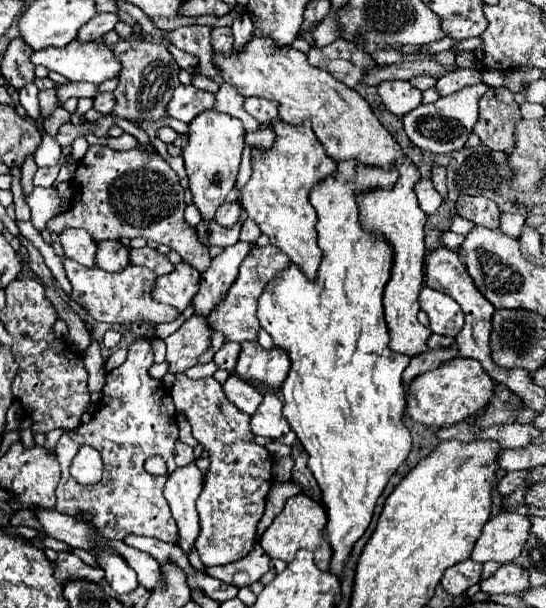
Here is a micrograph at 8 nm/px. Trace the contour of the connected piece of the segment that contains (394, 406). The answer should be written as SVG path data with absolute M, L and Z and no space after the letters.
M356 160L338 162L338 170L318 182L310 190L310 204L318 212L318 246L324 252L316 280L308 280L304 272L290 264L284 272L278 272L264 288L258 300L260 326L272 336L274 344L284 348L290 356L290 372L280 388L284 402L284 418L296 432L310 460L308 466L314 472L328 512L328 524L324 538L330 542L334 554L330 572L340 574L344 560L352 544L364 534L372 520L372 510L382 494L388 478L406 460L412 448L410 430L402 424L402 412L406 406L406 390L402 384L402 372L410 358L400 356L388 348L388 328L382 310L382 292L392 270L392 246L360 224L360 212L356 196L376 188L392 188L398 180L398 170L384 172L380 166L358 164Z

